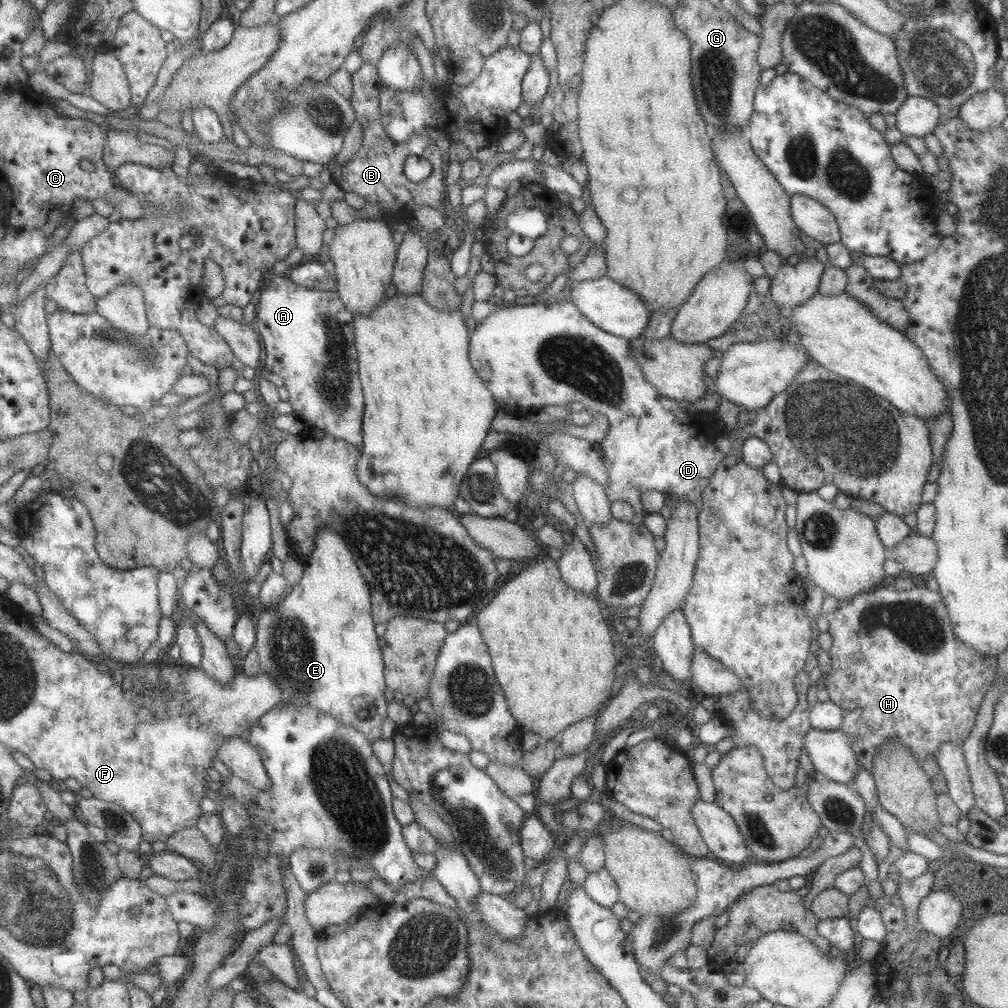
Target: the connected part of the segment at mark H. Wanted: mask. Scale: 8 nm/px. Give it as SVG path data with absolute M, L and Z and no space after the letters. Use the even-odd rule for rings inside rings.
M914 586L909 588L909 590L876 587L867 592L860 592L851 598L837 599L826 595L822 602L820 616L827 620L827 634L829 634L832 640L831 646L827 651L831 660L831 671L827 674L825 689L829 694L829 701L840 706L842 710L843 719L841 720L840 730L851 745L860 766L872 772L872 758L880 750L880 744L889 739L901 743L902 746L906 746L920 766L927 756L933 756L935 759L935 752L943 744L950 743L961 746L965 739L967 739L967 736L973 731L975 717L977 717L977 710L981 707L981 701L983 701L985 693L991 689L993 681L997 678L997 662L995 657L977 653L977 651L963 644L955 636L948 619L945 603L939 593L927 589L926 586Z

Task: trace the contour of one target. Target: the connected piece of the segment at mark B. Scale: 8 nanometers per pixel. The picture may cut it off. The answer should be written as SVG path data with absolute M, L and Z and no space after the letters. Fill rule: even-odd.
M362 62L357 71L350 74L352 78L352 93L348 98L354 110L354 122L358 122L361 133L361 146L355 151L354 157L344 162L339 168L334 163L329 165L332 182L336 183L345 193L355 193L365 199L366 208L375 205L385 213L383 221L393 228L402 227L402 222L411 217L419 206L429 206L444 214L447 187L443 181L443 154L435 144L425 136L411 136L407 142L397 144L390 139L380 122L378 96L384 87L375 63ZM409 155L423 157L431 165L431 174L421 183L411 183L403 174L405 158Z

